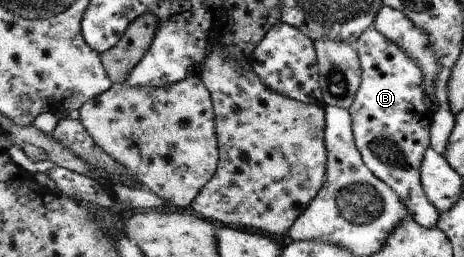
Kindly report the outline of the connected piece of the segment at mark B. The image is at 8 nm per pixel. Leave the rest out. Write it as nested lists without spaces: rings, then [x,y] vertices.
[[[369,27],[359,38],[356,40],[354,44],[355,50],[358,52],[359,55],[359,62],[362,68],[362,77],[361,77],[361,84],[358,88],[358,91],[355,95],[354,103],[349,107],[349,112],[351,113],[352,118],[352,129],[356,144],[356,149],[360,152],[362,161],[364,165],[374,174],[380,181],[383,181],[385,184],[388,184],[398,197],[400,201],[406,206],[406,209],[412,214],[411,218],[423,228],[432,229],[433,227],[437,226],[439,222],[439,212],[434,209],[434,206],[427,200],[425,193],[423,192],[421,186],[421,165],[423,162],[423,155],[425,151],[431,147],[430,145],[430,130],[431,130],[431,123],[433,120],[433,115],[435,112],[427,105],[427,95],[425,92],[425,85],[424,85],[424,74],[422,70],[419,68],[417,63],[406,54],[405,50],[399,47],[396,43],[392,42],[392,40],[388,40],[387,37],[384,37],[375,27]]]

